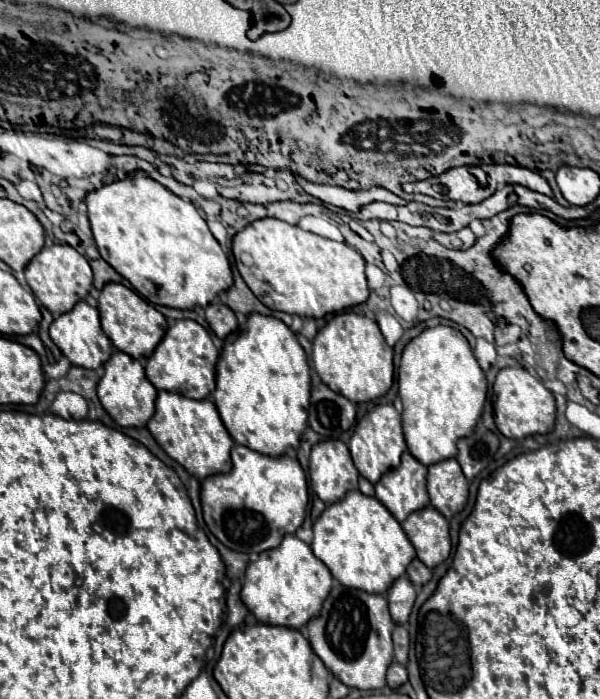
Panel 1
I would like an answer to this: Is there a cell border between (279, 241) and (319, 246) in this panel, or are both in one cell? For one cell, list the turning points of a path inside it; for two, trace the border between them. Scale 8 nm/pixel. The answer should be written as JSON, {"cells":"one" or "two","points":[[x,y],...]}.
{"cells":"one","points":[[304,247],[319,240]]}

